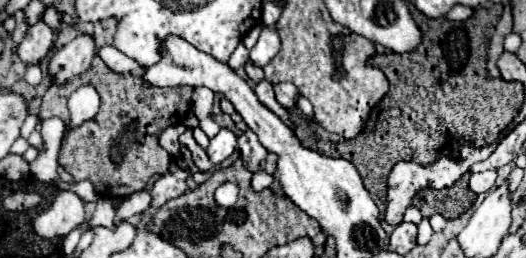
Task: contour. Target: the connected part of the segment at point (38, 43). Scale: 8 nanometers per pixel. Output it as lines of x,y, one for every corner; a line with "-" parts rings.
38,21
28,29
24,41
20,43
18,57
28,65
40,65
46,59
52,43
54,43
54,35
50,27
44,21

